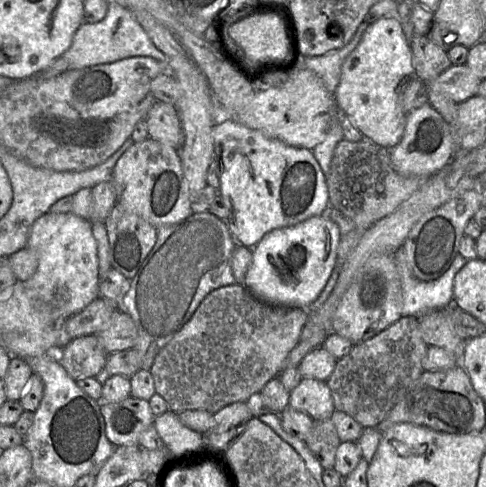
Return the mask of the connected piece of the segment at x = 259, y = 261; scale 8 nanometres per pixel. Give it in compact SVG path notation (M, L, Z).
M326 214L272 230L252 249L252 263L242 286L269 304L308 309L320 296L338 266L340 237L340 228Z

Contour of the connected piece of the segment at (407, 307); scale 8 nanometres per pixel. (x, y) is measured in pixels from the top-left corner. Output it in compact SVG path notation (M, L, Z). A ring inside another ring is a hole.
M402 247L395 253L394 260L402 284L402 316L416 318L453 301L454 277L468 261L458 253L441 277L424 282L413 276Z

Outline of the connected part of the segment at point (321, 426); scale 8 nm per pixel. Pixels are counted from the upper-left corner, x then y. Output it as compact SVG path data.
M331 418L314 420L304 442L323 469L334 469L335 454L341 441Z

